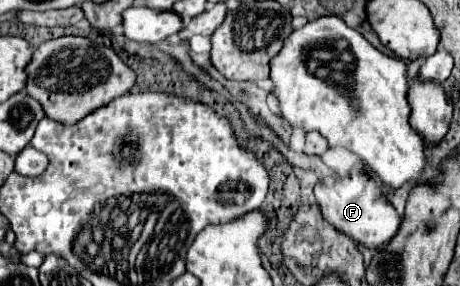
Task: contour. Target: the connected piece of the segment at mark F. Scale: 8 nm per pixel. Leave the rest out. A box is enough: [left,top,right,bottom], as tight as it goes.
[315,167,401,249]

